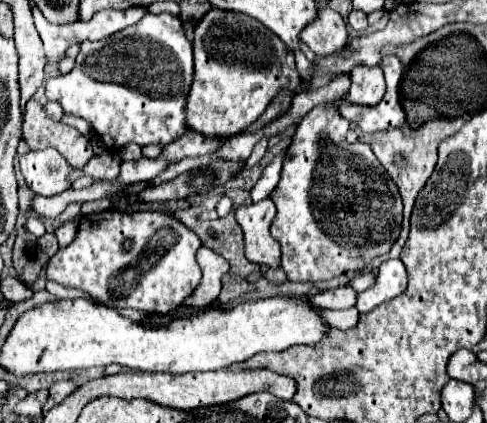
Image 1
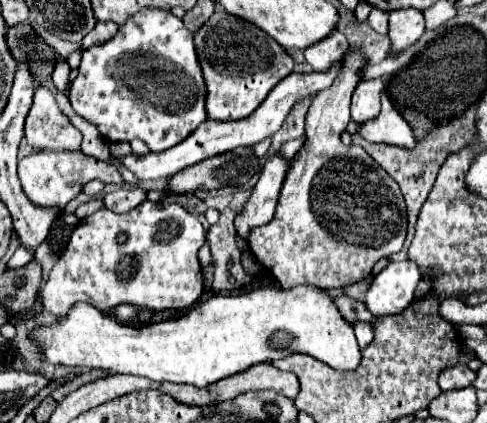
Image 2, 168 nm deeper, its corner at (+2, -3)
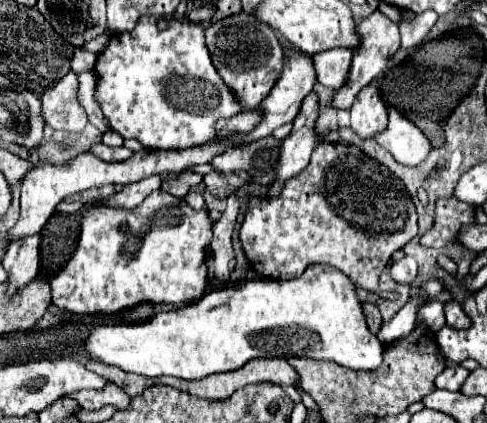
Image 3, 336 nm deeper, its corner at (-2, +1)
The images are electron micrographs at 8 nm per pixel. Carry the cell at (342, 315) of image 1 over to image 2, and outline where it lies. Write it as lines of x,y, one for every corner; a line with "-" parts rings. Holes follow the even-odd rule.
354,322
352,330
354,330
360,346
366,346
372,342
372,324
370,322

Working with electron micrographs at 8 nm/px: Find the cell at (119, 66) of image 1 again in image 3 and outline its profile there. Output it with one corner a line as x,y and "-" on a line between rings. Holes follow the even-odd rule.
140,18
132,32
112,36
108,48
98,56
94,70
98,76
96,100
110,120
110,128
122,138
138,140
144,148
164,150
164,146
200,146
216,136
216,122
220,118
232,118
244,110
210,60
204,30
200,26
180,24
178,20
170,20
170,26
160,30
156,18

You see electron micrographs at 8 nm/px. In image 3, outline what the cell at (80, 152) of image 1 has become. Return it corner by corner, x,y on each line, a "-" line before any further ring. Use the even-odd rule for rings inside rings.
70,70
54,88
42,96
42,112
46,124
56,130
82,132
88,124
86,112
78,102
78,76

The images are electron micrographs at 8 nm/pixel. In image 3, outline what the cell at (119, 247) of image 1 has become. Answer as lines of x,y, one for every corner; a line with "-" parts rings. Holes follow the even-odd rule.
156,190
132,210
108,208
94,202
84,204
80,208
80,216
80,232
70,240
70,244
66,244
64,250
68,262
50,280
54,306
74,314
116,314
142,302
186,304
202,298
206,290
206,252
212,242
212,220
208,210
194,210
182,198
176,198
164,190
-
132,228
150,230
138,238
130,234

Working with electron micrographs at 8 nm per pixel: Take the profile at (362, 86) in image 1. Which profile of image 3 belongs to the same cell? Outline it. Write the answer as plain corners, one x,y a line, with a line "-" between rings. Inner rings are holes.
368,84
362,88
350,108
352,124
350,128
360,138
374,138
378,132
386,130
388,126
388,112
386,106
378,94
378,88
374,84

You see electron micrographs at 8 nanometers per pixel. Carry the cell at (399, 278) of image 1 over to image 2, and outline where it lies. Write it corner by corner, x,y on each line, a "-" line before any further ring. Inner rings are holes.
410,260
390,262
370,284
364,304
374,316
396,314
404,310
412,300
420,282
418,266

